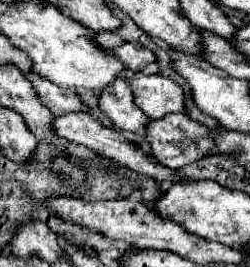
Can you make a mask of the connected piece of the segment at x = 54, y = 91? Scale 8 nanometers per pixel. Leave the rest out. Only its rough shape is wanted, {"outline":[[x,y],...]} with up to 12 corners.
{"outline":[[29,76],[41,104],[55,116],[85,112],[73,88]]}

